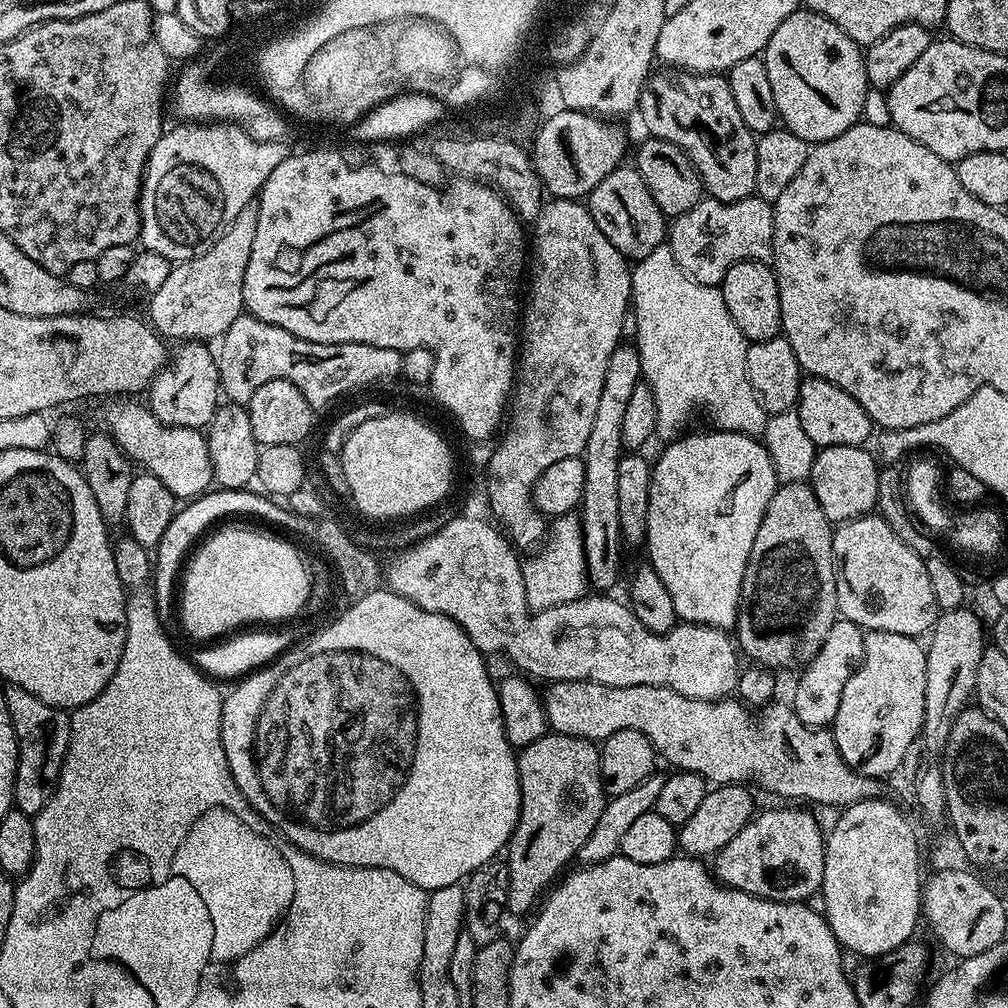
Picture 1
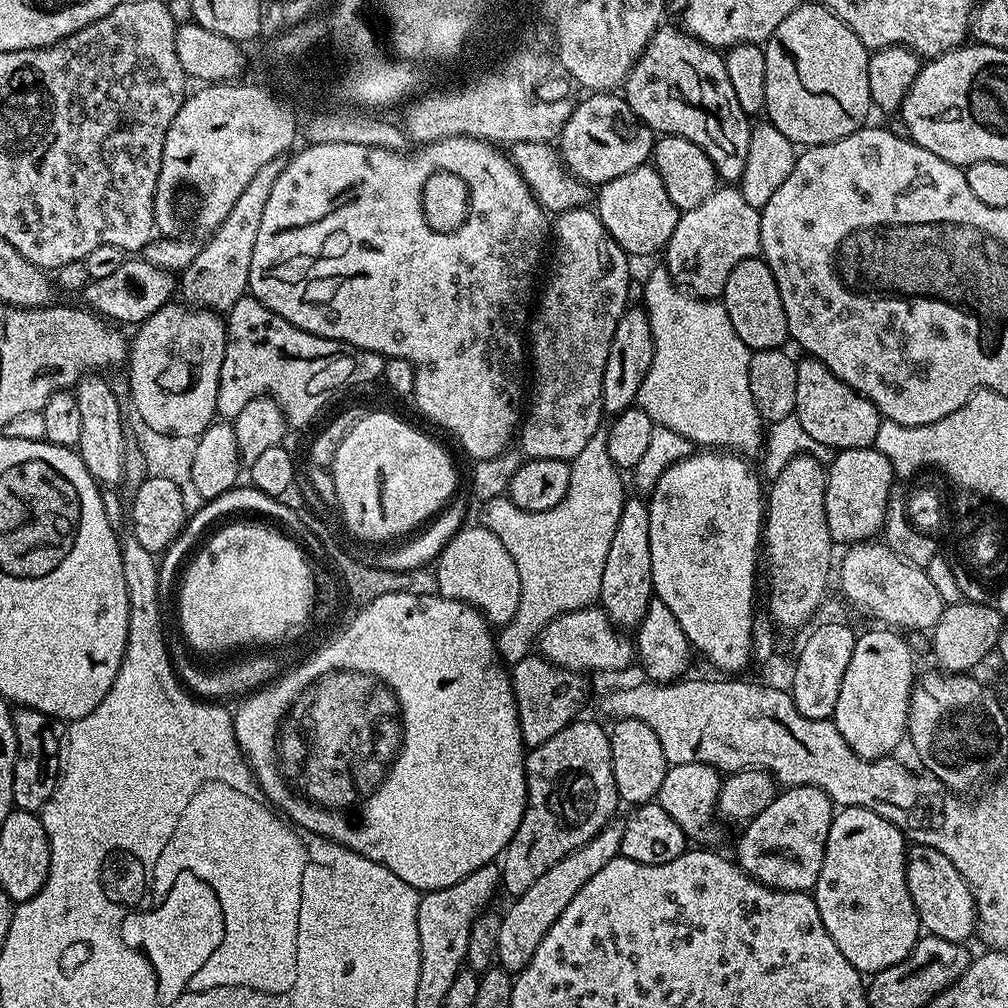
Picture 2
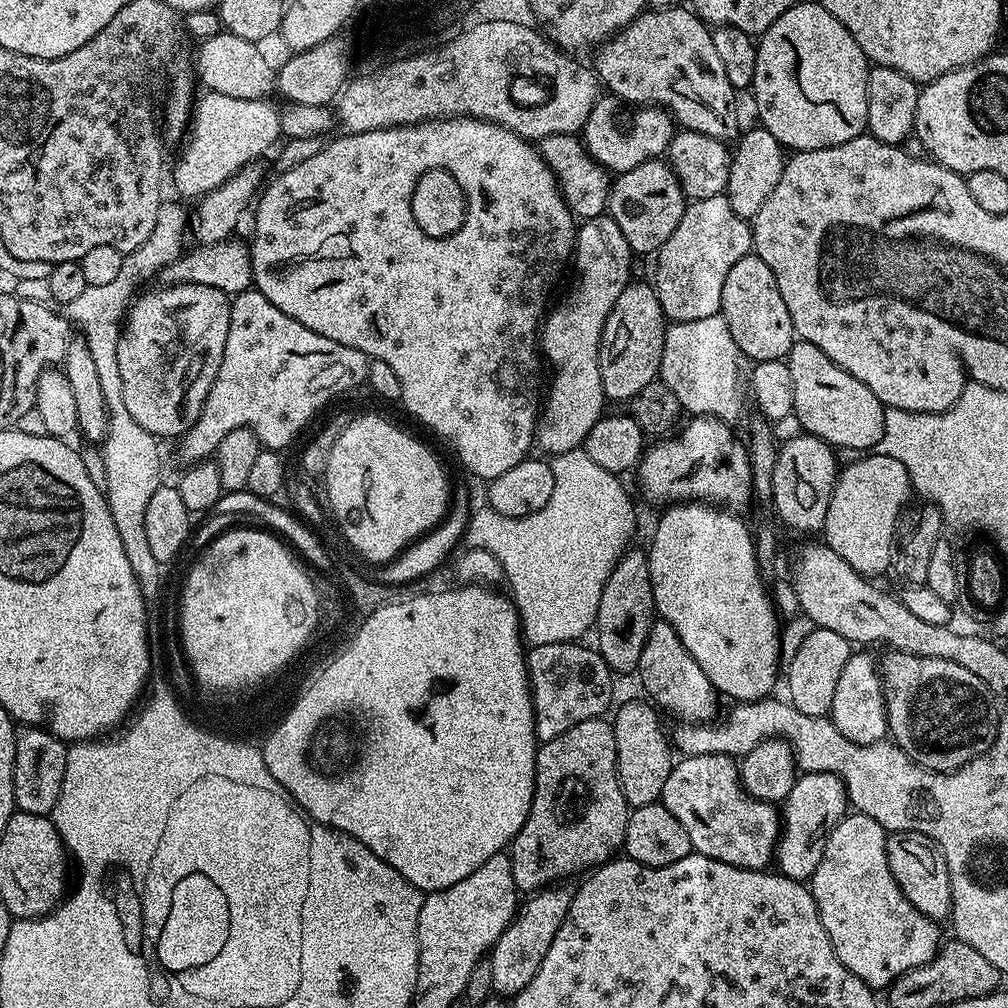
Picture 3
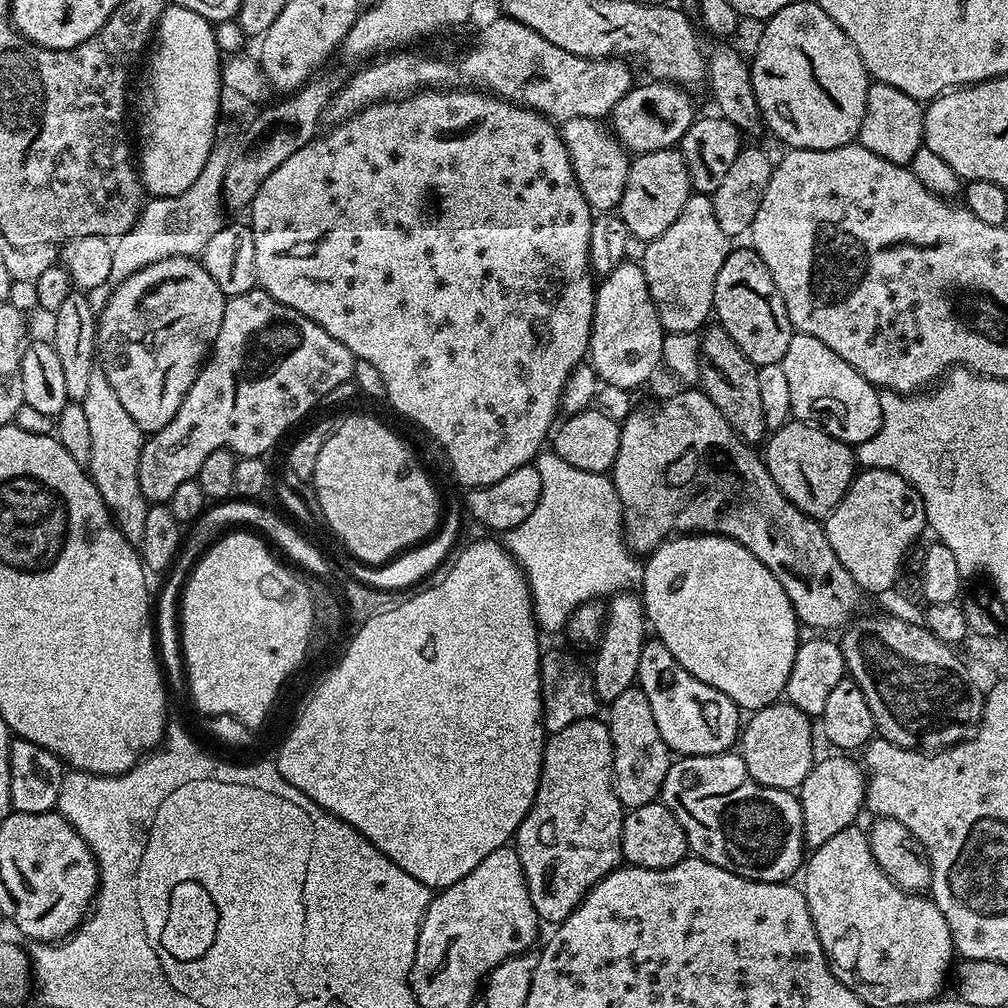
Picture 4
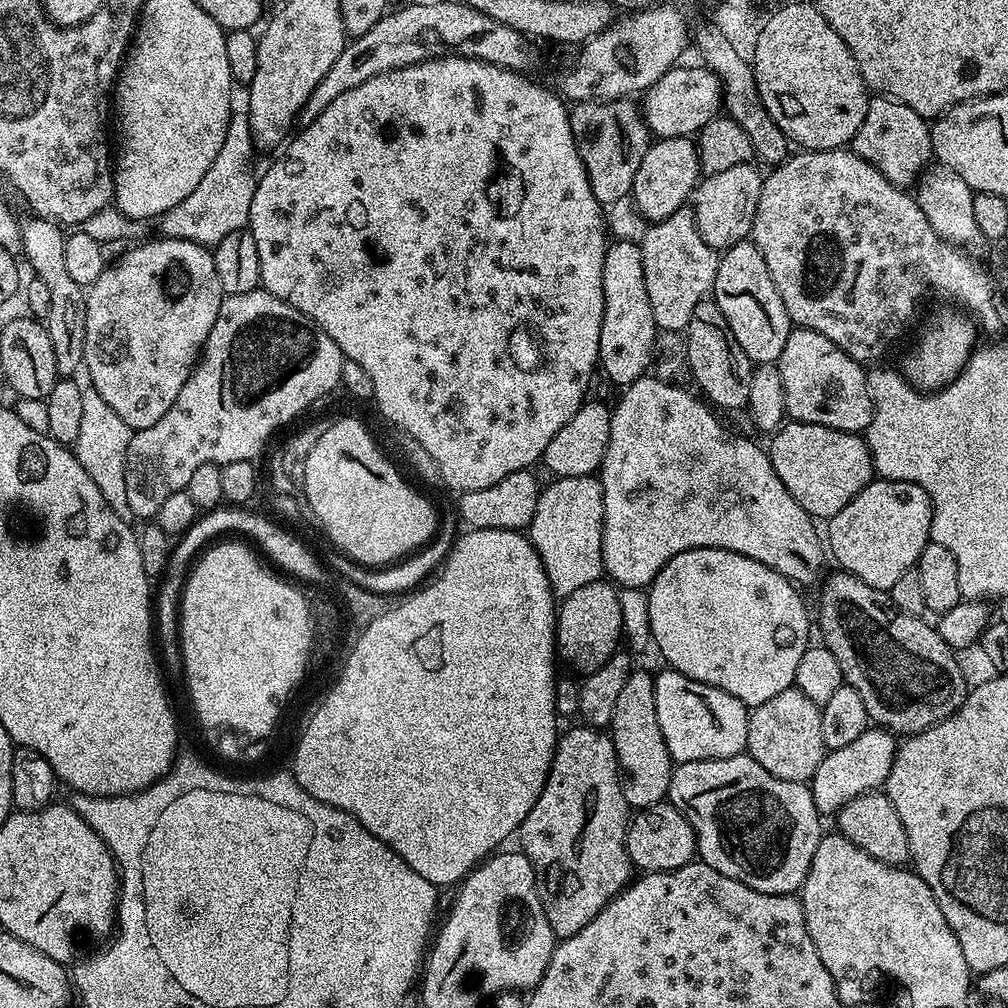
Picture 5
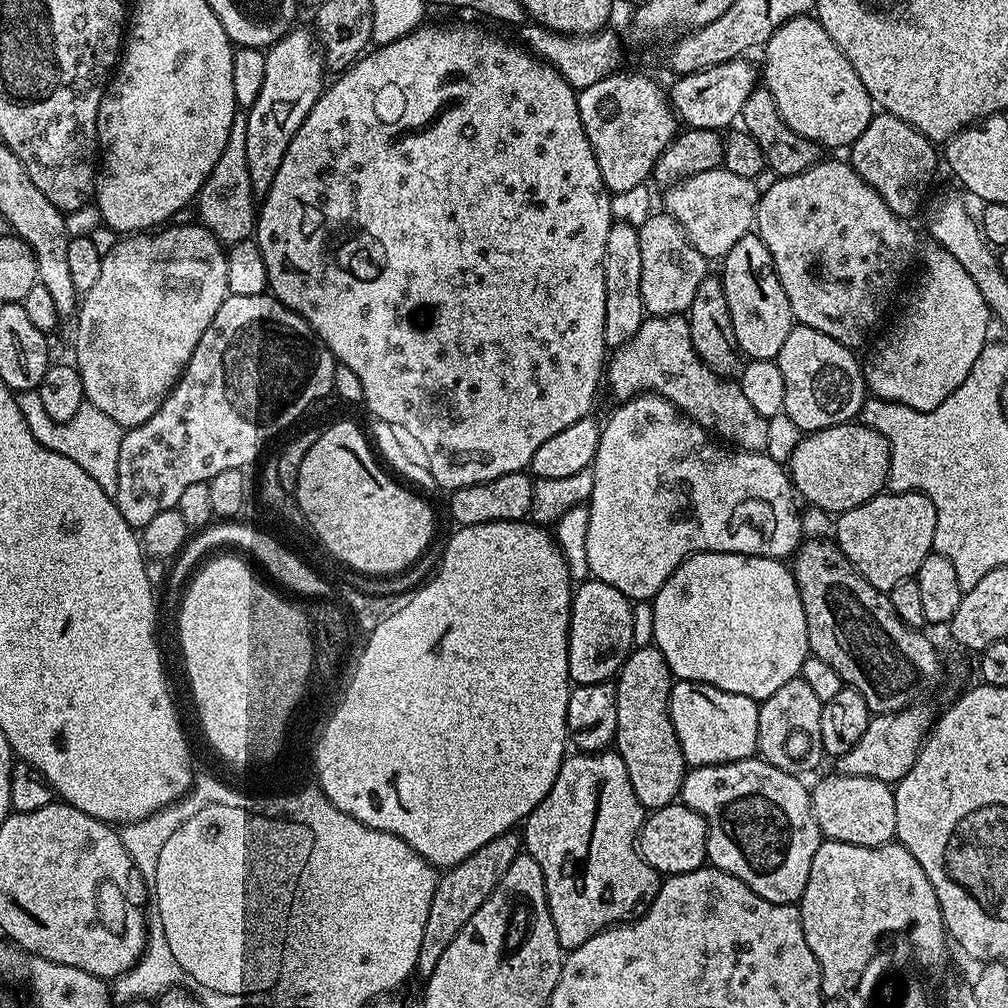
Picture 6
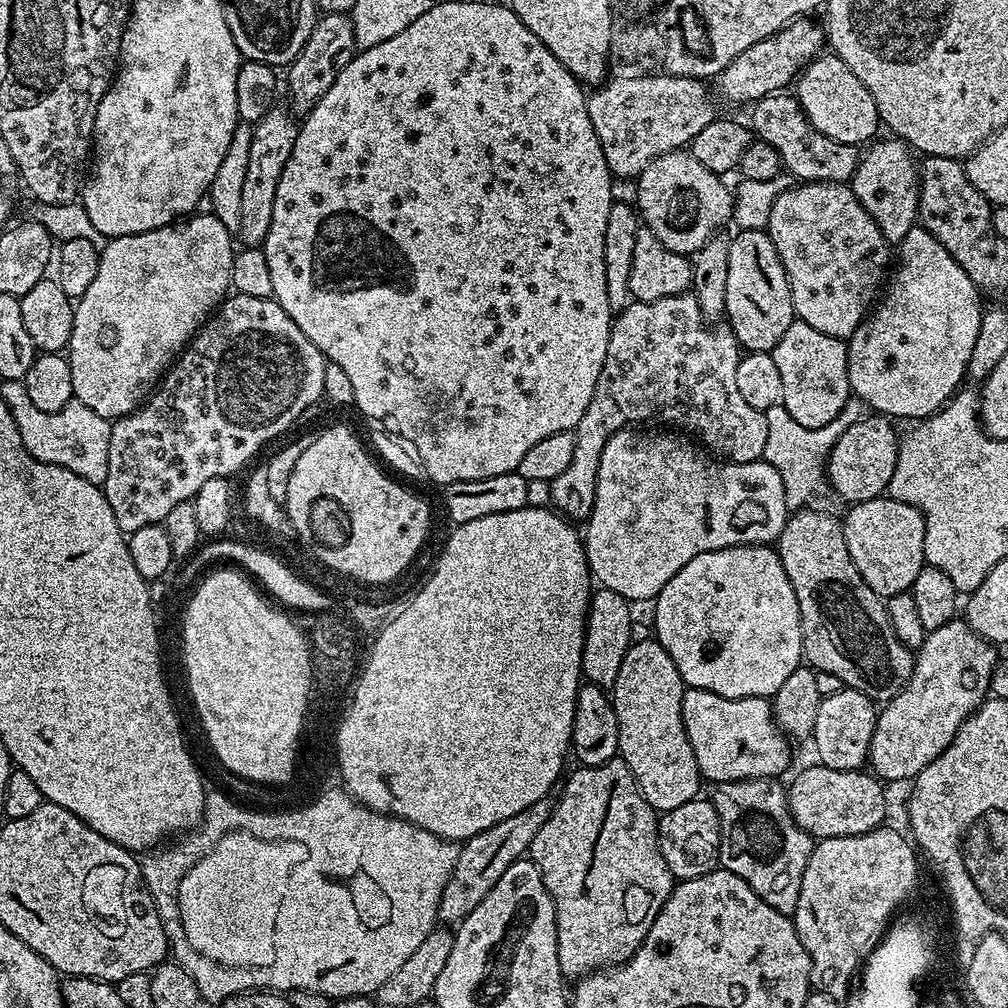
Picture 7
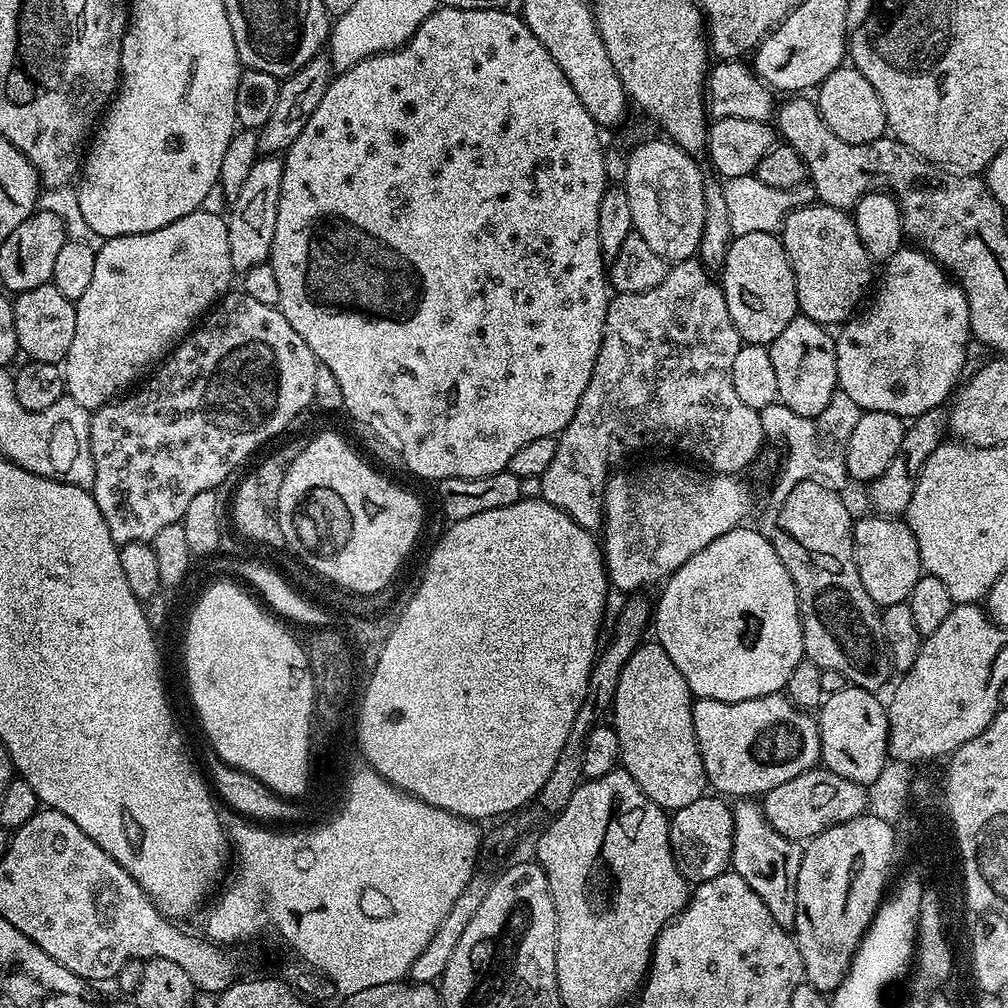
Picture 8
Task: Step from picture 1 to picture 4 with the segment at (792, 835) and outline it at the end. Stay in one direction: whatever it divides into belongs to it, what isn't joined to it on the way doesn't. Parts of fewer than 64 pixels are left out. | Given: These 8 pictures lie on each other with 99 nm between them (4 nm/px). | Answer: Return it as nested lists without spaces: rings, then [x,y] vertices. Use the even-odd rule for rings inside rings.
[[[832,754],[836,756],[828,756],[817,759],[812,765],[810,774],[806,774],[806,778],[800,783],[798,795],[800,797],[800,805],[802,806],[802,818],[804,819],[804,843],[809,849],[815,850],[821,848],[823,844],[830,838],[834,838],[834,834],[838,834],[838,830],[846,830],[853,827],[857,823],[856,815],[859,814],[860,808],[865,807],[864,789],[866,787],[866,773],[859,763],[856,764],[851,760],[848,754]]]

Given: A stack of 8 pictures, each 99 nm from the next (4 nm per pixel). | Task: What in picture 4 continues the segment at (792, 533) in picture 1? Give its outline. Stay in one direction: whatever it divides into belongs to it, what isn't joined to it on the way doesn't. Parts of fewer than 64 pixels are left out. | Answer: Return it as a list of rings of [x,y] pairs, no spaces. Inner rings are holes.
[[[792,418],[767,437],[762,459],[770,478],[790,503],[808,516],[826,518],[836,509],[858,471],[858,456],[852,452],[853,445],[843,444],[815,424]]]

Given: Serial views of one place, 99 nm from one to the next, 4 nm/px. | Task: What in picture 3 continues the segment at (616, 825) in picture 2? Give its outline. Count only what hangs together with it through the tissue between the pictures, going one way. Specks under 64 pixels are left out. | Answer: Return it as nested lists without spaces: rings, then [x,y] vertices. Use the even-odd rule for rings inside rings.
[[[549,886],[537,890],[527,897],[528,900],[516,909],[516,916],[506,926],[506,930],[498,938],[487,957],[490,962],[490,978],[492,990],[501,998],[515,998],[526,986],[530,986],[530,978],[538,974],[538,966],[542,966],[542,958],[546,958],[546,950],[550,950],[550,942],[554,942],[554,934],[562,926],[566,914],[572,905],[573,889]]]

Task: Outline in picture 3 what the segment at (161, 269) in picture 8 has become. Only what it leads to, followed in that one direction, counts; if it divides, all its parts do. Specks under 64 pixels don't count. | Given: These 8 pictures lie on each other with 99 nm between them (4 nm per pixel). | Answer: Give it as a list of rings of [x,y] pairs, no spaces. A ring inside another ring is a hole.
[[[168,284],[163,287],[145,296],[137,295],[129,307],[118,338],[118,371],[122,373],[122,398],[134,422],[154,437],[180,438],[199,418],[210,386],[214,386],[214,378],[222,366],[226,334],[230,334],[232,302],[229,293],[214,286]]]

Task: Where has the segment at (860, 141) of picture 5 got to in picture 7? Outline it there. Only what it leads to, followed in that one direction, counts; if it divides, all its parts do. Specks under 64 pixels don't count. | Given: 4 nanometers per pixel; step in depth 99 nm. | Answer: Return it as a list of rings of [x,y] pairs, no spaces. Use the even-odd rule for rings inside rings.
[[[877,139],[863,149],[860,164],[851,178],[850,187],[858,202],[862,202],[862,206],[870,214],[870,218],[874,218],[889,245],[898,246],[911,228],[918,224],[921,169],[918,167],[918,160],[915,160],[917,157],[913,149],[903,140],[887,139]]]

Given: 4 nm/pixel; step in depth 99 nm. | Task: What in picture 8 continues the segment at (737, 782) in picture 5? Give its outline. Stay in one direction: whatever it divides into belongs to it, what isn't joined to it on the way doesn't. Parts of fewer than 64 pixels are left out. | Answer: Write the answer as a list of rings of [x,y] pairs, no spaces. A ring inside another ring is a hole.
[[[740,798],[731,805],[734,818],[734,846],[732,847],[731,871],[737,872],[766,902],[766,910],[774,917],[778,926],[791,929],[796,923],[798,902],[798,870],[802,848],[797,841],[787,840],[764,816],[763,807],[755,799]]]

